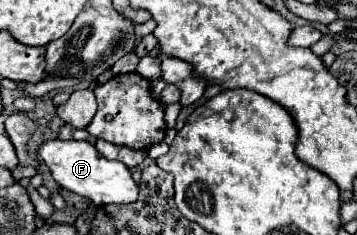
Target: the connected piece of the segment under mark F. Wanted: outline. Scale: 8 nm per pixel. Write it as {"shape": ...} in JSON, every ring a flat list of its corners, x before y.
{"shape":[[50,140,40,148,40,158,50,168,52,178,66,190,90,198,96,206,106,204,132,204,138,200,138,184,132,180,130,170,118,160,106,160,88,142,78,140]]}

